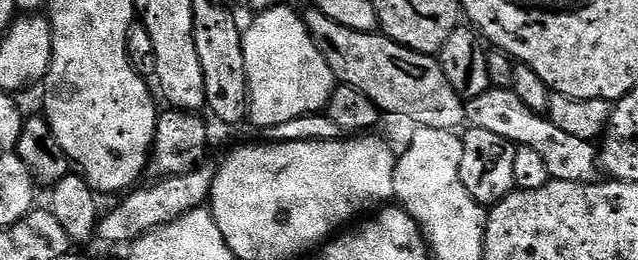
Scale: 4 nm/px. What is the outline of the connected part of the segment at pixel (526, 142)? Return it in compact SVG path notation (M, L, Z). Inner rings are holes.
M489 88L484 94L465 101L466 124L472 128L489 130L491 134L500 134L500 138L510 140L515 146L532 146L544 158L548 174L552 180L564 182L591 183L594 175L600 172L600 152L591 141L581 140L573 134L560 130L543 113L528 110L524 102L509 88Z

